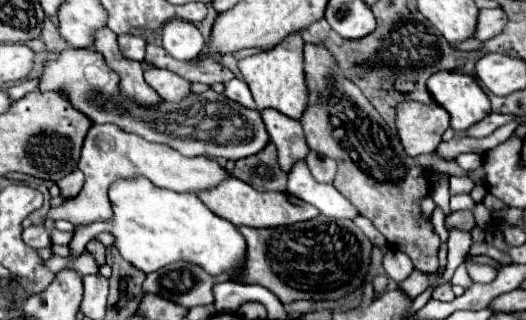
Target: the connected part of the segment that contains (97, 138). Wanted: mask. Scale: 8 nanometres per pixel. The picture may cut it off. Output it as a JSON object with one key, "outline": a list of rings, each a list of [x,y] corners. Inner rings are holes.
{"outline":[[[92,125],[84,145],[82,145],[82,155],[78,161],[78,169],[84,173],[86,181],[82,191],[66,201],[66,205],[56,207],[48,213],[52,219],[68,219],[72,225],[82,225],[82,223],[94,223],[94,221],[110,221],[112,219],[112,205],[108,199],[108,189],[112,183],[118,179],[136,179],[136,177],[146,177],[150,179],[156,187],[166,187],[172,191],[206,191],[218,187],[222,181],[228,179],[228,171],[220,167],[214,159],[198,155],[198,157],[184,157],[176,149],[160,143],[148,143],[146,139],[138,135],[130,135],[118,125]]]}

